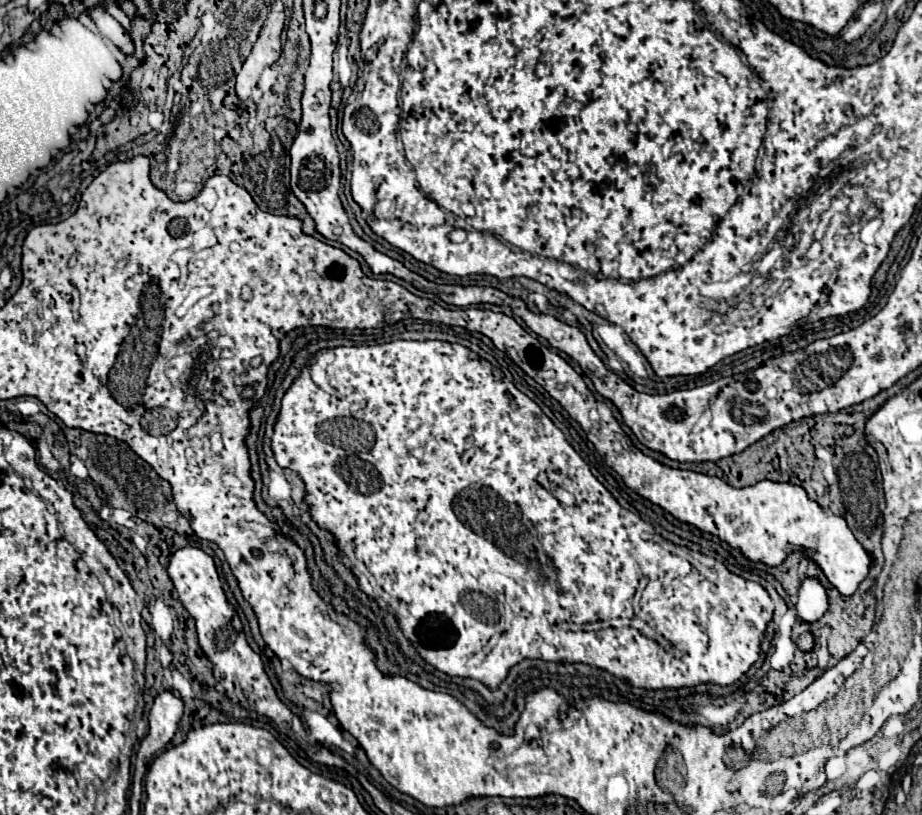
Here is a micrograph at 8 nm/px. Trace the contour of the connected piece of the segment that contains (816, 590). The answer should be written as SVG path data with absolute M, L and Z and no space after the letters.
M806 578L802 582L802 588L798 592L798 598L796 598L796 612L798 616L812 624L816 622L828 608L828 600L826 600L826 590L818 584L818 580L814 578Z

